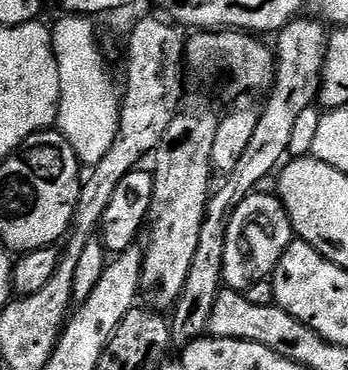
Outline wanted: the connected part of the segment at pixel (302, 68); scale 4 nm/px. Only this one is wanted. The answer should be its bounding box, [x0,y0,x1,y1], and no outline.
[170,17,329,345]

